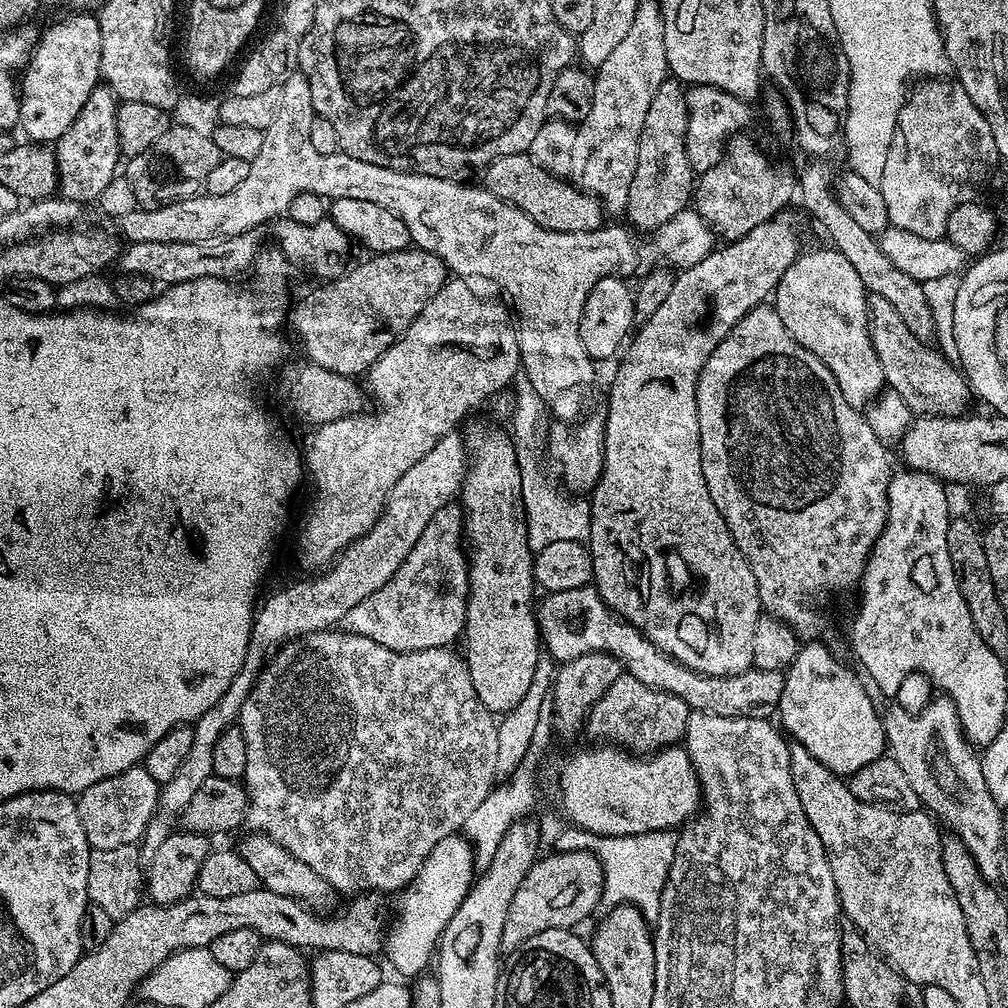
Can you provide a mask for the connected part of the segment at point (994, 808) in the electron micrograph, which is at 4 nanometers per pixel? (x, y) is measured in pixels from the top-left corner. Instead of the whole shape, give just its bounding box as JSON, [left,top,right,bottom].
[883,698,1004,882]

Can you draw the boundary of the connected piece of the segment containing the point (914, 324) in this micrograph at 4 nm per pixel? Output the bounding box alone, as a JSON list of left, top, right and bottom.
[798,168,936,341]

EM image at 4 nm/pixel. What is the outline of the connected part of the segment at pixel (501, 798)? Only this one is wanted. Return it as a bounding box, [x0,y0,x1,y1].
[462,723,549,866]

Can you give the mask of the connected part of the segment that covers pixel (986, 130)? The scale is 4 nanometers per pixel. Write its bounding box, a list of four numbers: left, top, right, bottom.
[878,78,1000,240]

